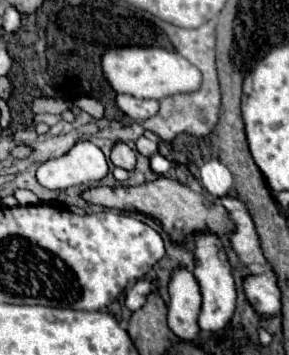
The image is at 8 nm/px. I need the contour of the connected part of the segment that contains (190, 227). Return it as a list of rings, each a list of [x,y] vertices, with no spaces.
[[[158,176],[154,182],[144,182],[140,186],[130,186],[130,188],[94,186],[84,190],[82,198],[90,204],[100,204],[106,208],[116,208],[126,212],[132,210],[132,212],[142,212],[146,216],[152,216],[176,242],[184,242],[186,236],[190,236],[196,230],[210,230],[226,240],[226,234],[232,230],[232,220],[228,218],[228,212],[222,206],[208,202],[202,194],[166,176]]]

